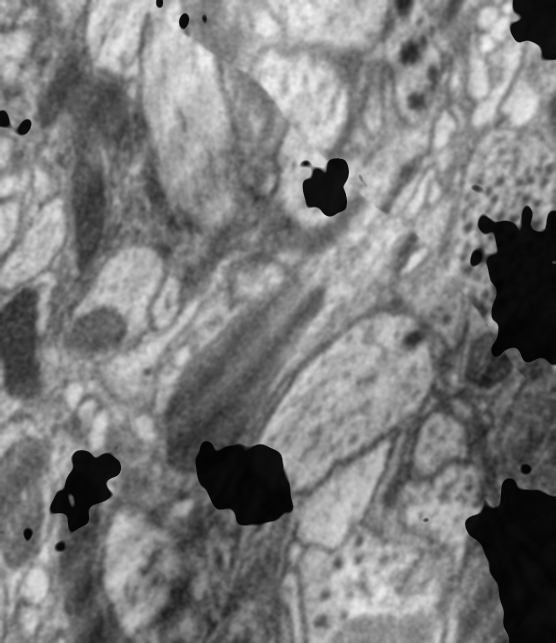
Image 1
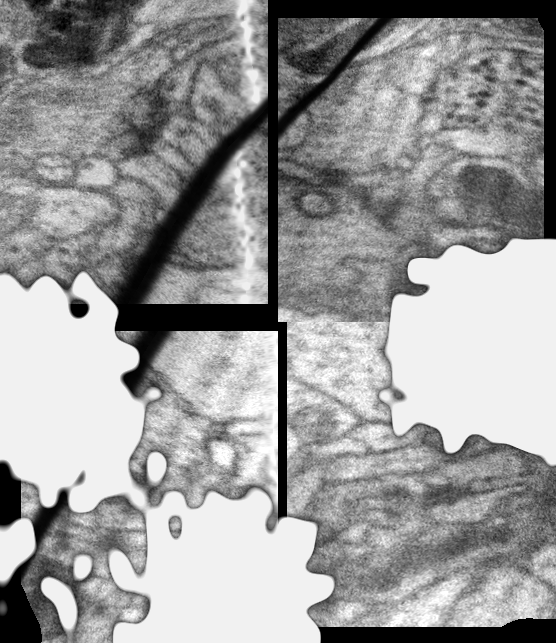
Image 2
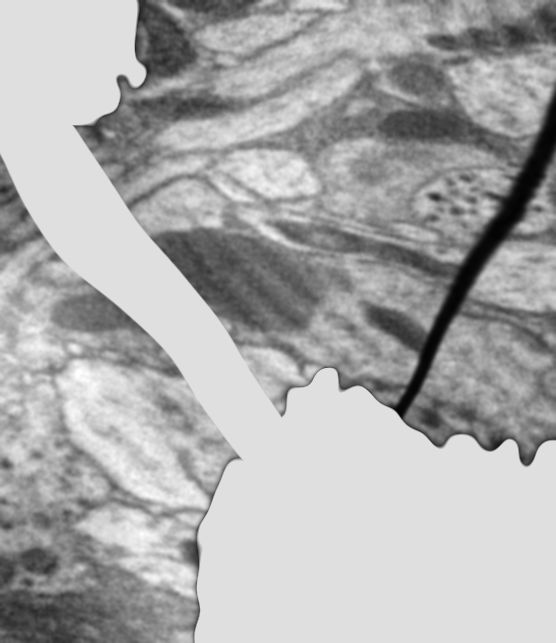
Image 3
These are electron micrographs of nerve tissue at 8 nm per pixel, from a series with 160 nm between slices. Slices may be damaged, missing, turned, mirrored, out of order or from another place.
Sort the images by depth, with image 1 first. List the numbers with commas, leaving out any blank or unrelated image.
1, 3, 2

